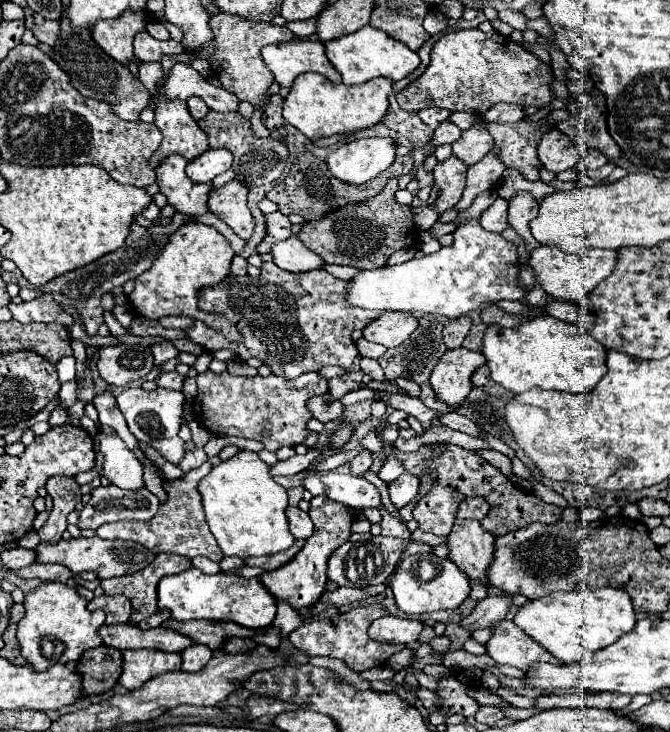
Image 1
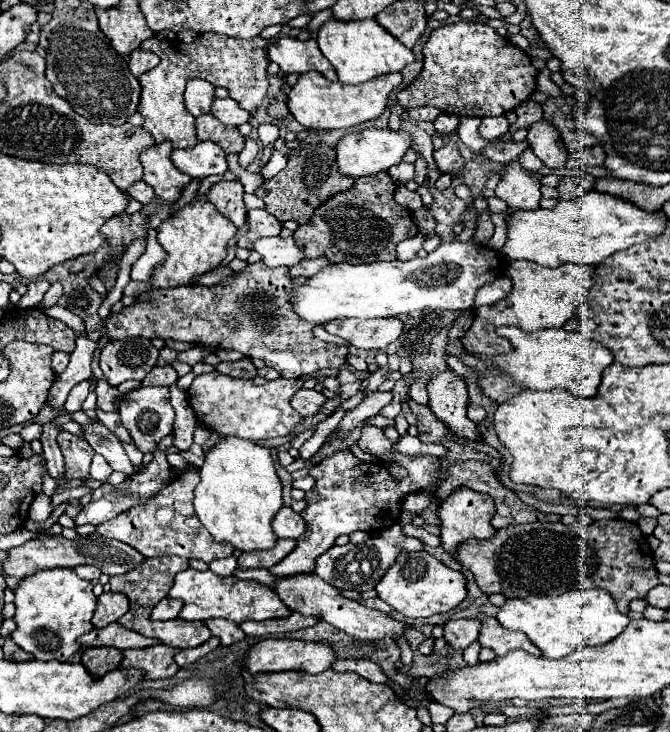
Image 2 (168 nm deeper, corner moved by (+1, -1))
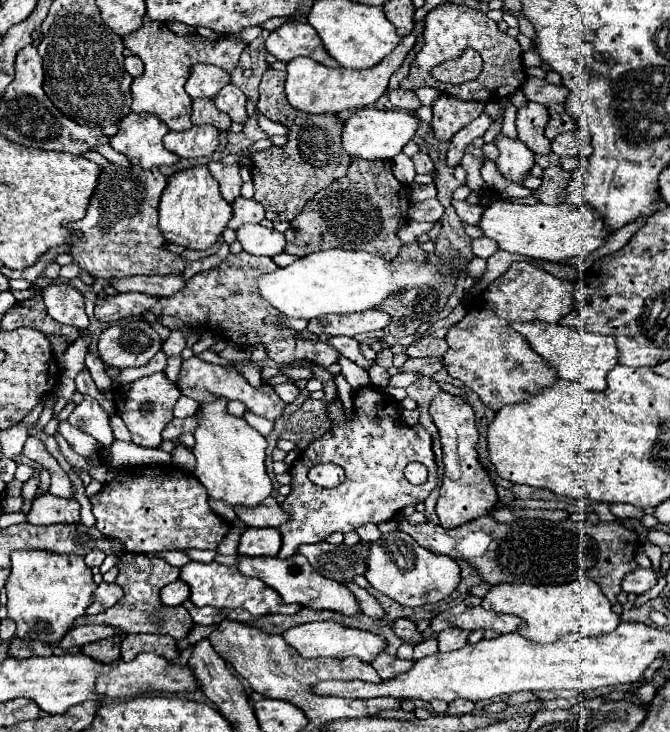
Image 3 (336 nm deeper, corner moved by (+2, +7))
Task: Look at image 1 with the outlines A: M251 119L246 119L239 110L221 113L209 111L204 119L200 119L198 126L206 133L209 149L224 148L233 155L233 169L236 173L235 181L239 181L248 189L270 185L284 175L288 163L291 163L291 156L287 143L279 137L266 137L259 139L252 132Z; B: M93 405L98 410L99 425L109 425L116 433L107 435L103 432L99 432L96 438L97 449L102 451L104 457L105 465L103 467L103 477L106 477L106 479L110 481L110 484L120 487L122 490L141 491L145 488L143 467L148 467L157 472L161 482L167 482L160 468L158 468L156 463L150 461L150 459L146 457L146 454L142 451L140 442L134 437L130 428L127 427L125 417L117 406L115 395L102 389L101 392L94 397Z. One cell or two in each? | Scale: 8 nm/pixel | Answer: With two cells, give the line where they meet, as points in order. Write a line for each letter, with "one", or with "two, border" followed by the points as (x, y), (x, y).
A: one
B: two, border (117, 433), (117, 436), (143, 466)

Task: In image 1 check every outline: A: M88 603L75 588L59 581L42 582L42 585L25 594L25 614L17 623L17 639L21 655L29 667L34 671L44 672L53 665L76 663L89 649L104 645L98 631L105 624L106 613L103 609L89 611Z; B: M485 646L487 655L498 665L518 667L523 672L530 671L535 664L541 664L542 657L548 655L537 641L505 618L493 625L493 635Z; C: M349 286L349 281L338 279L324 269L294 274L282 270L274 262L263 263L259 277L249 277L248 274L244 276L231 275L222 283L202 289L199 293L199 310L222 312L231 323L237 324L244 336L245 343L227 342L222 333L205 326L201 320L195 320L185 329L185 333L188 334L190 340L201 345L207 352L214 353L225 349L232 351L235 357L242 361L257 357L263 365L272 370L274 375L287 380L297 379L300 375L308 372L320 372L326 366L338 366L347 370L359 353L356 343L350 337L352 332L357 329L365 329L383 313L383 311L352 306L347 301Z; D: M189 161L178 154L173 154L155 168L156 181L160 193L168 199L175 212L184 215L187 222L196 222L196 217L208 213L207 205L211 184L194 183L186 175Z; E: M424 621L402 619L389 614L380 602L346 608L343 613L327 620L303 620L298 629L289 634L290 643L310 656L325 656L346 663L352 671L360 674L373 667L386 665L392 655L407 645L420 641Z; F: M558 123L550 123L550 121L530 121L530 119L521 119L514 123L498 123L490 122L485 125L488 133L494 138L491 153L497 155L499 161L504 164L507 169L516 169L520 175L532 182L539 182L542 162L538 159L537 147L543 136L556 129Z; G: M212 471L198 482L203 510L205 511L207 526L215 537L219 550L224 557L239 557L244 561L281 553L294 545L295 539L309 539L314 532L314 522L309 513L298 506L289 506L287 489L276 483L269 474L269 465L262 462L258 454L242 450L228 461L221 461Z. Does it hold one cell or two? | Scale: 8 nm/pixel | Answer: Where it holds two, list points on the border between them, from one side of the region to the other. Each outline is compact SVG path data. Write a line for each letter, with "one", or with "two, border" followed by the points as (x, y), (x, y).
A: one
B: one
C: one
D: one
E: two, border (388, 614), (376, 618), (369, 625), (367, 633), (379, 642), (385, 641), (405, 645)
F: one
G: two, border (288, 505), (285, 509), (285, 514), (289, 531), (295, 538)

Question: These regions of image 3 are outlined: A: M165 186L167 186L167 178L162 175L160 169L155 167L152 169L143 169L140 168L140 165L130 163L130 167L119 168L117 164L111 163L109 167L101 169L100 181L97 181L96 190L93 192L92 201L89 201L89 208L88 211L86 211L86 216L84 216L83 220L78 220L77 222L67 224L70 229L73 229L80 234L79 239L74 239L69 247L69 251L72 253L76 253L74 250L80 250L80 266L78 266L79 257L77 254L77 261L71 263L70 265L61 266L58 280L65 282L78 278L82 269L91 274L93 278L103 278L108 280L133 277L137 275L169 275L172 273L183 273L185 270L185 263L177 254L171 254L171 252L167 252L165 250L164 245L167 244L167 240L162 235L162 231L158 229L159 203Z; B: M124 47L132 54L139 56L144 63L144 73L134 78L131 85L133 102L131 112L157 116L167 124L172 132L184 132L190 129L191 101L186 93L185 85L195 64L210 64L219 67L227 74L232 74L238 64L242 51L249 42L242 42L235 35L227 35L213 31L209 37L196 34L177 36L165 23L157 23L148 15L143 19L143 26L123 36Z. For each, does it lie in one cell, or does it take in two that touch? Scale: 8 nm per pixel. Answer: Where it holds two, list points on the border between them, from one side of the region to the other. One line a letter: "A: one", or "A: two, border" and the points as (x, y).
A: one
B: one

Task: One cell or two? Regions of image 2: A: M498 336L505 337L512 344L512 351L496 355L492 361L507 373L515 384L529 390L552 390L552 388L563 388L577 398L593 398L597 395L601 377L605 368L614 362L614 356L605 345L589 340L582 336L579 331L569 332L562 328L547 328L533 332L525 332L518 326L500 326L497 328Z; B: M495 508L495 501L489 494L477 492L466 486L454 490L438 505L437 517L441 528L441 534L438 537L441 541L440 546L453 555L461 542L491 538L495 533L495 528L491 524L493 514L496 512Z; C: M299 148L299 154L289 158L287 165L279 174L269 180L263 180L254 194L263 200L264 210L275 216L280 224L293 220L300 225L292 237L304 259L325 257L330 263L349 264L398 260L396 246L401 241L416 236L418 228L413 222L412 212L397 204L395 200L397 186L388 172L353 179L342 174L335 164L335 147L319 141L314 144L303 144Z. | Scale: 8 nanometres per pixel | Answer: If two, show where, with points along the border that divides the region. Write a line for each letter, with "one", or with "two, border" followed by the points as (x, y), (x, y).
A: one
B: one
C: two, border (354, 179), (346, 189), (334, 193), (323, 201), (300, 225)

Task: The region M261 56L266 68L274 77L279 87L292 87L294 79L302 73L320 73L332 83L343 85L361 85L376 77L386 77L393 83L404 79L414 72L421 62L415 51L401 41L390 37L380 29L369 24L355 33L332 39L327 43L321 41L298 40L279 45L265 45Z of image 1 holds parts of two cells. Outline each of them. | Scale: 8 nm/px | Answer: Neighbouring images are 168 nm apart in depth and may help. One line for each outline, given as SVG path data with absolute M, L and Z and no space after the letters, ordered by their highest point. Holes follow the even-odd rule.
M369 24L355 33L323 44L326 57L340 73L343 85L361 85L376 77L386 77L396 83L414 72L421 62L417 53L409 49L407 45Z
M298 40L290 41L289 43L281 43L279 45L265 45L261 49L261 56L266 68L274 77L274 82L278 83L279 87L292 87L294 79L302 73L320 73L324 78L332 83L340 84L341 76L336 68L330 63L326 57L325 47L321 41Z

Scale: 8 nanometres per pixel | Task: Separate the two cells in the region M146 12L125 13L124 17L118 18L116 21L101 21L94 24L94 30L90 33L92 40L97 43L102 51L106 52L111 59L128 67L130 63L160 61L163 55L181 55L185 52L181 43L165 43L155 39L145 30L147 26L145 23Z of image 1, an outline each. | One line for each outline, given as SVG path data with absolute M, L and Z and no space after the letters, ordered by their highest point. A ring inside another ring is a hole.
M146 12L125 13L124 17L116 21L96 22L94 30L90 32L92 40L120 65L128 67L130 63L140 64L134 53L133 41L135 35L147 26L145 15Z
M142 30L135 35L133 49L140 62L158 62L163 55L181 55L182 52L185 52L181 43L159 41L146 30Z

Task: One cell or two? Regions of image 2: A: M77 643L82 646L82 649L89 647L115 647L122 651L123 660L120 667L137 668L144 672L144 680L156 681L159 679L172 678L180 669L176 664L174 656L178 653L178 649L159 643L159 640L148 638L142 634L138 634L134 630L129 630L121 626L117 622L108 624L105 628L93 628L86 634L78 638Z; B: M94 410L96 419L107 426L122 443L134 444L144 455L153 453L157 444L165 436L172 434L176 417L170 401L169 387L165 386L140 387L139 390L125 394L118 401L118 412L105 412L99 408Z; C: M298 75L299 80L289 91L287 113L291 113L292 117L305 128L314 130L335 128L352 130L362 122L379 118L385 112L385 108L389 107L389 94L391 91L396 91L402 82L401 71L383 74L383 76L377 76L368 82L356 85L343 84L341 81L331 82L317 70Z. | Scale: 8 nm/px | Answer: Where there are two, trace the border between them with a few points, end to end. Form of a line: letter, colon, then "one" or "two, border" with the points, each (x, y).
A: two, border (158, 643), (155, 642), (152, 645), (139, 648), (127, 648), (122, 651)
B: two, border (118, 412), (117, 414), (122, 426), (134, 443)
C: one

